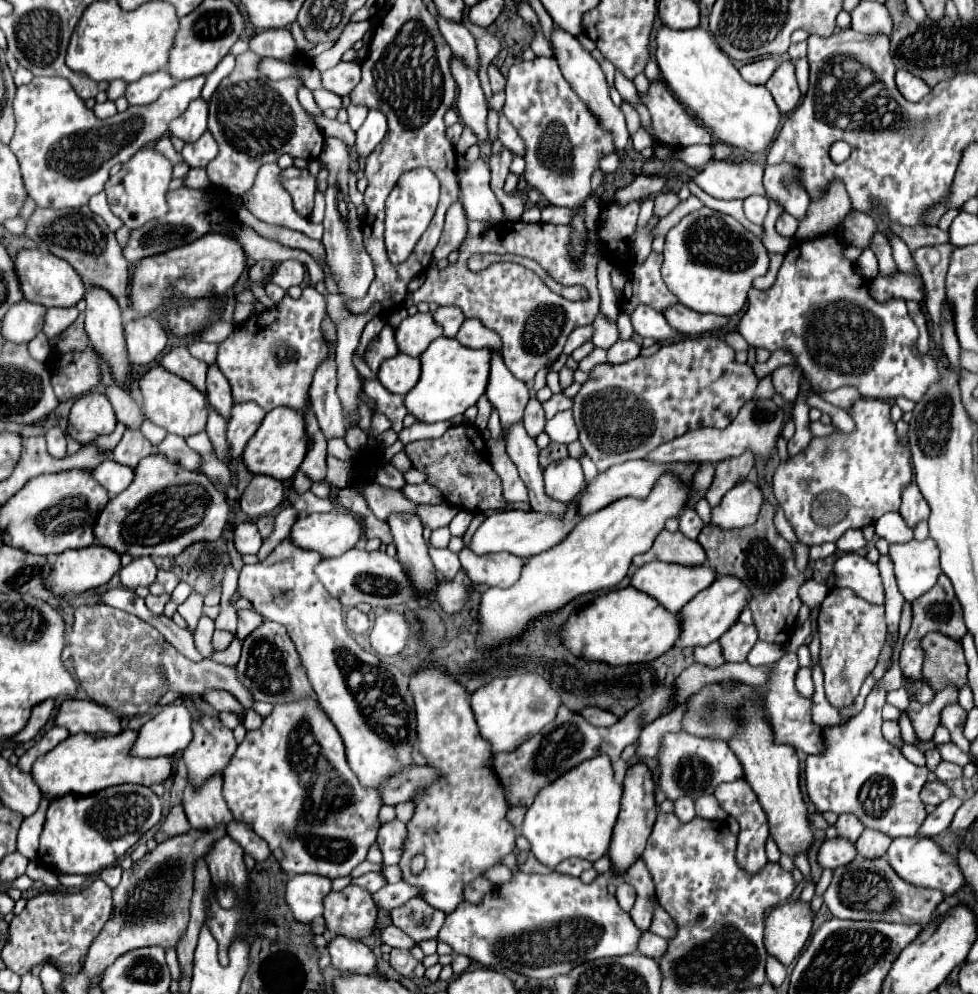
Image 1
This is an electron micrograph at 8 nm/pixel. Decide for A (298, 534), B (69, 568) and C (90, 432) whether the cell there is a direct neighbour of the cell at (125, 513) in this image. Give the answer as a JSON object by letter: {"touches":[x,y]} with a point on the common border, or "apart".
{"A":"apart","B":{"touches":[108,547]},"C":"apart"}

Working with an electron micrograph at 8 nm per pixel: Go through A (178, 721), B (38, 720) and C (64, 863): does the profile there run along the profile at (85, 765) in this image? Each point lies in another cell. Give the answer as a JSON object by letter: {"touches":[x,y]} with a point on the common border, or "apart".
{"A":{"touches":[143,756]},"B":"apart","C":{"touches":[100,789]}}

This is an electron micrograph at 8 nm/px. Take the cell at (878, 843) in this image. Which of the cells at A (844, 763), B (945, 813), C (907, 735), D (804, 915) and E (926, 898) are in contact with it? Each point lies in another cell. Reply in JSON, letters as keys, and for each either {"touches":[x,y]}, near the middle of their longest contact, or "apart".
{"A":{"touches":[880,832]},"B":"apart","C":"apart","D":"apart","E":{"touches":[870,859]}}

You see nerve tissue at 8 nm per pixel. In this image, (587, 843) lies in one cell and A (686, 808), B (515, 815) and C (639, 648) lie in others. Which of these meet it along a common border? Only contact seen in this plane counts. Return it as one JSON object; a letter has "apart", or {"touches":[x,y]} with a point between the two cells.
{"A":"apart","B":{"touches":[523,819]},"C":"apart"}

